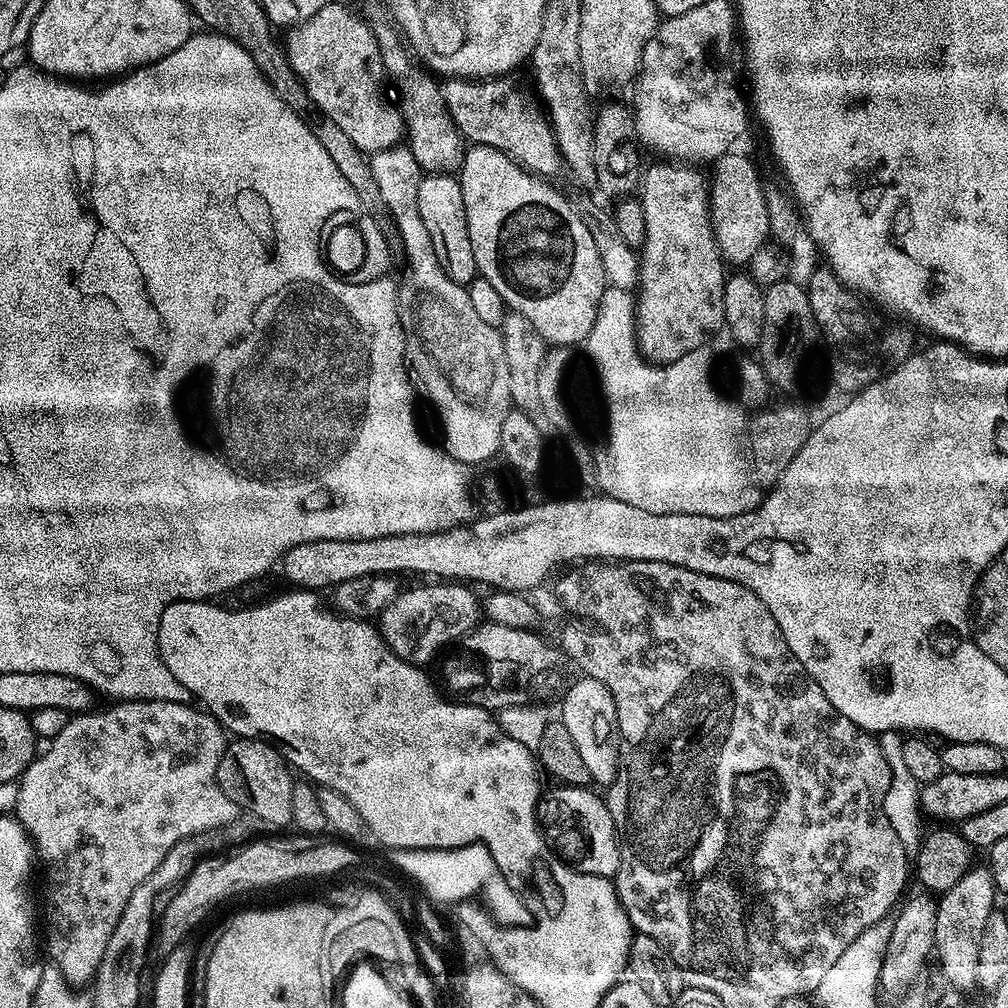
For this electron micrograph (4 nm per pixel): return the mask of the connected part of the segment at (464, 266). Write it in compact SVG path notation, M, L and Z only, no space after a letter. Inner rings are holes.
M452 174L421 175L418 186L418 214L422 217L422 222L426 222L426 230L430 230L430 242L434 242L434 254L438 254L438 262L442 270L446 270L448 277L465 286L477 279L474 246L470 246L470 226L466 222L466 202L462 202L462 186L459 179Z

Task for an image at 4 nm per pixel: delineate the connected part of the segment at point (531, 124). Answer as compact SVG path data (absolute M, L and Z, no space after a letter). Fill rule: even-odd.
M518 76L493 77L485 81L450 80L445 83L444 100L461 135L472 144L488 145L506 153L528 171L551 177L562 159L552 128L541 103Z

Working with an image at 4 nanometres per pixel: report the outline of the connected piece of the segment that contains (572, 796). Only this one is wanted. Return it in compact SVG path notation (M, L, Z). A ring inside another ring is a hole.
M556 786L552 792L552 805L548 808L548 824L552 828L565 828L576 832L584 843L580 852L579 871L591 876L615 877L620 861L620 844L616 841L616 827L610 818L610 810L603 799L592 793L591 787L573 788Z

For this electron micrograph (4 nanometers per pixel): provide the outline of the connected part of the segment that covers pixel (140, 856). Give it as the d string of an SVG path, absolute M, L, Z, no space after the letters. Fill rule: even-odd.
M126 700L113 703L111 706L113 708L108 708L105 712L89 710L83 714L73 715L68 721L66 730L62 730L62 734L58 734L50 741L45 747L48 748L45 752L43 749L33 759L18 781L14 816L20 821L28 840L34 845L39 863L40 860L44 863L44 872L48 875L48 889L44 892L46 936L45 938L43 936L42 944L43 947L44 944L48 947L48 956L52 959L49 961L64 975L64 981L69 986L84 983L87 985L95 977L102 962L102 954L106 954L106 942L110 942L110 934L114 934L114 926L118 918L122 918L122 910L126 902L130 902L130 894L134 894L134 890L138 890L138 886L146 882L150 874L154 874L156 867L166 858L166 854L175 844L183 840L203 837L203 832L224 828L242 816L241 808L220 789L216 781L218 762L224 753L226 732L211 712L201 710L199 707L192 708L191 703L179 704L165 700Z

